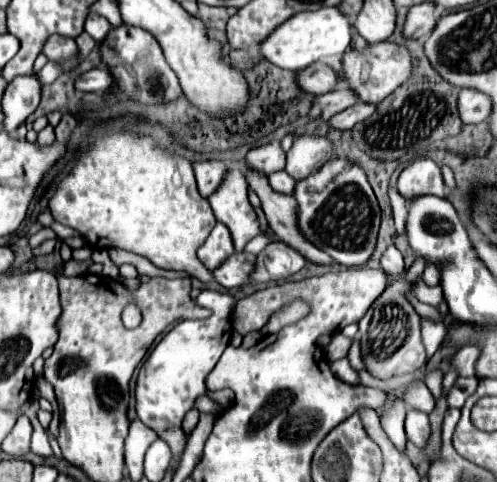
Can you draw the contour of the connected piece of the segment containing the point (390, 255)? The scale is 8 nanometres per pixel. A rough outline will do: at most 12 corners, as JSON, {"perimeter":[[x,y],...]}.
{"perimeter":[[394,246],[384,252],[380,264],[386,274],[404,272],[404,260]]}

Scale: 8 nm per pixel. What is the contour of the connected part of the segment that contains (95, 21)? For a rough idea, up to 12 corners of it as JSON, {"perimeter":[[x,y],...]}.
{"perimeter":[[90,14],[86,32],[100,42],[110,30],[104,16]]}

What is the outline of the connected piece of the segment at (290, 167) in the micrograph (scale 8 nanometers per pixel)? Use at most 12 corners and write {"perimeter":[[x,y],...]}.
{"perimeter":[[300,136],[286,154],[298,182],[332,158],[332,142]]}

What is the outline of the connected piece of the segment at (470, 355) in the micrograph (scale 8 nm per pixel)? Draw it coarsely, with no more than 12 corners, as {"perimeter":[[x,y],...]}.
{"perimeter":[[464,346],[450,356],[458,376],[474,376],[480,350]]}

